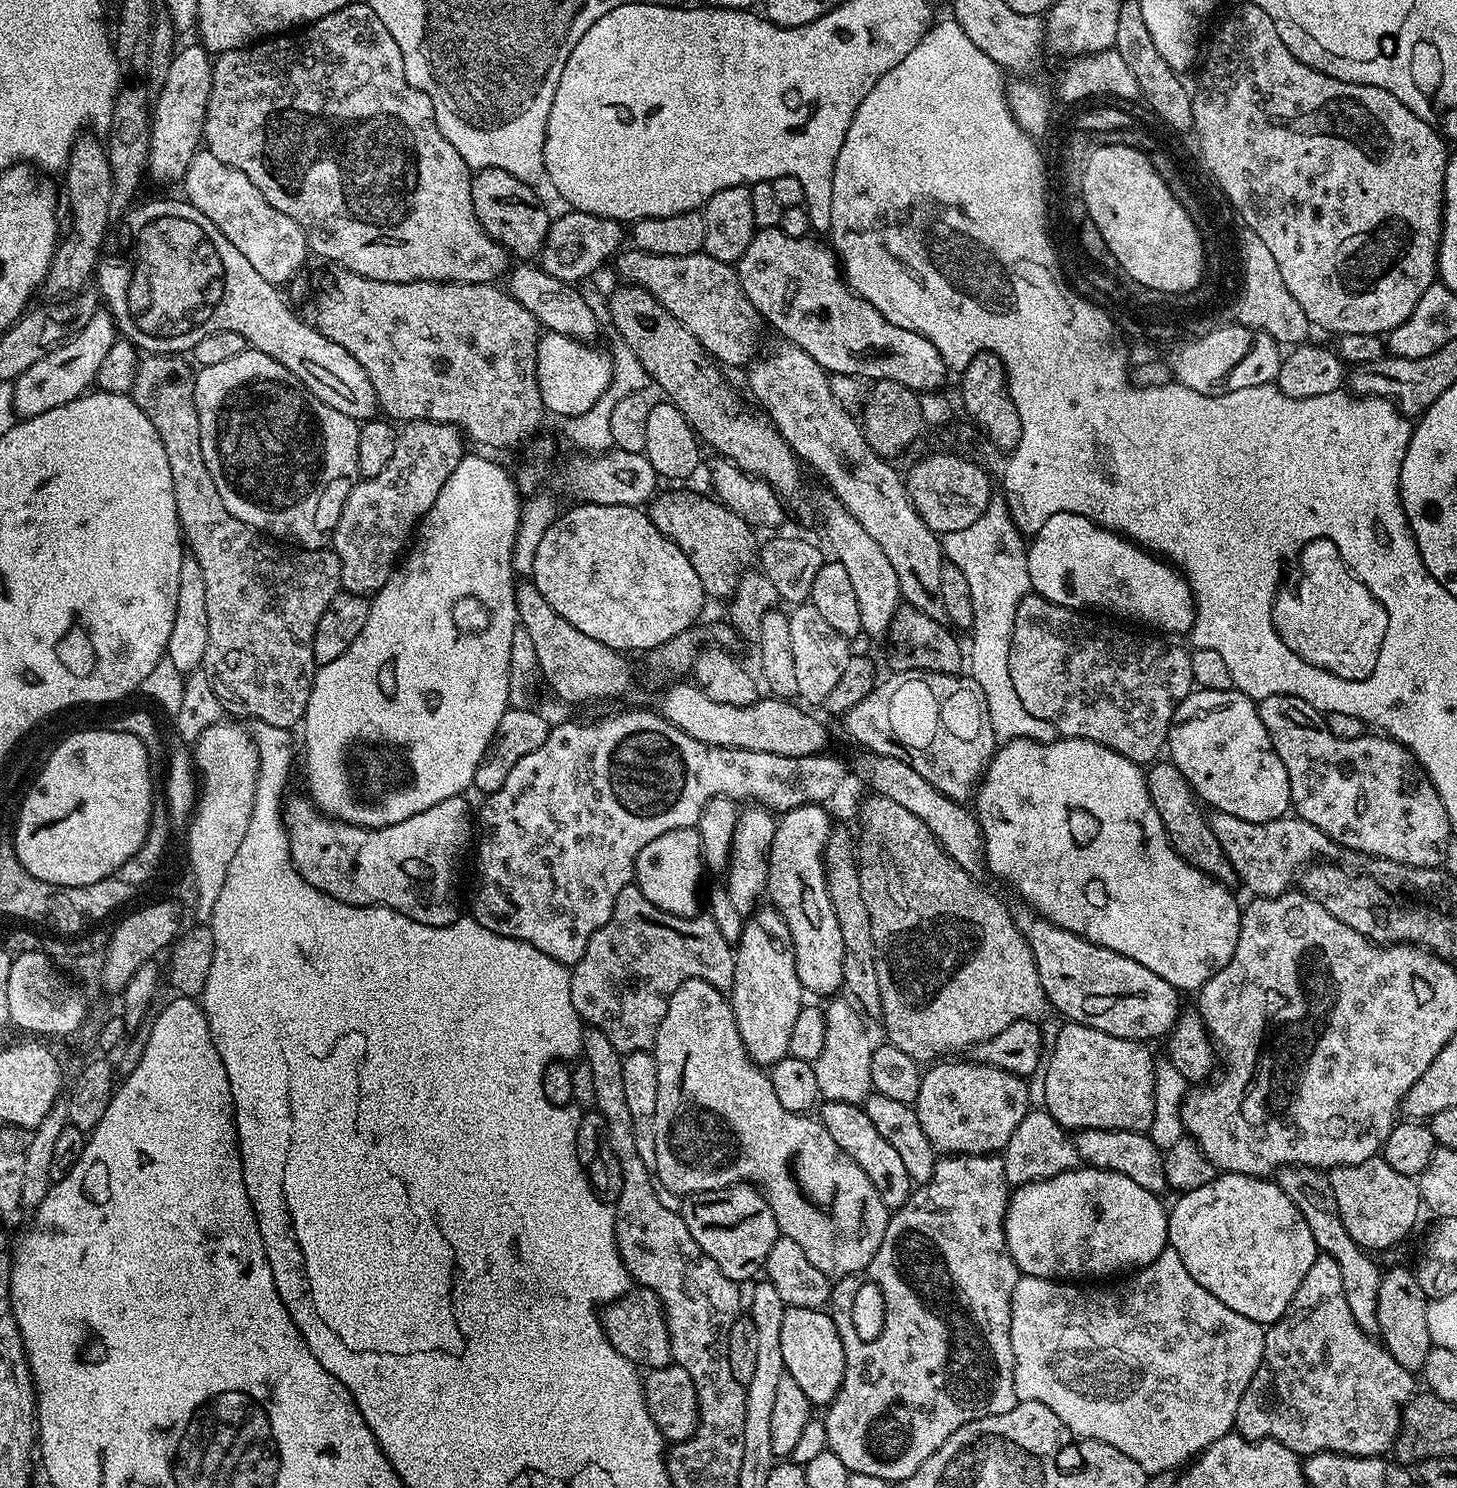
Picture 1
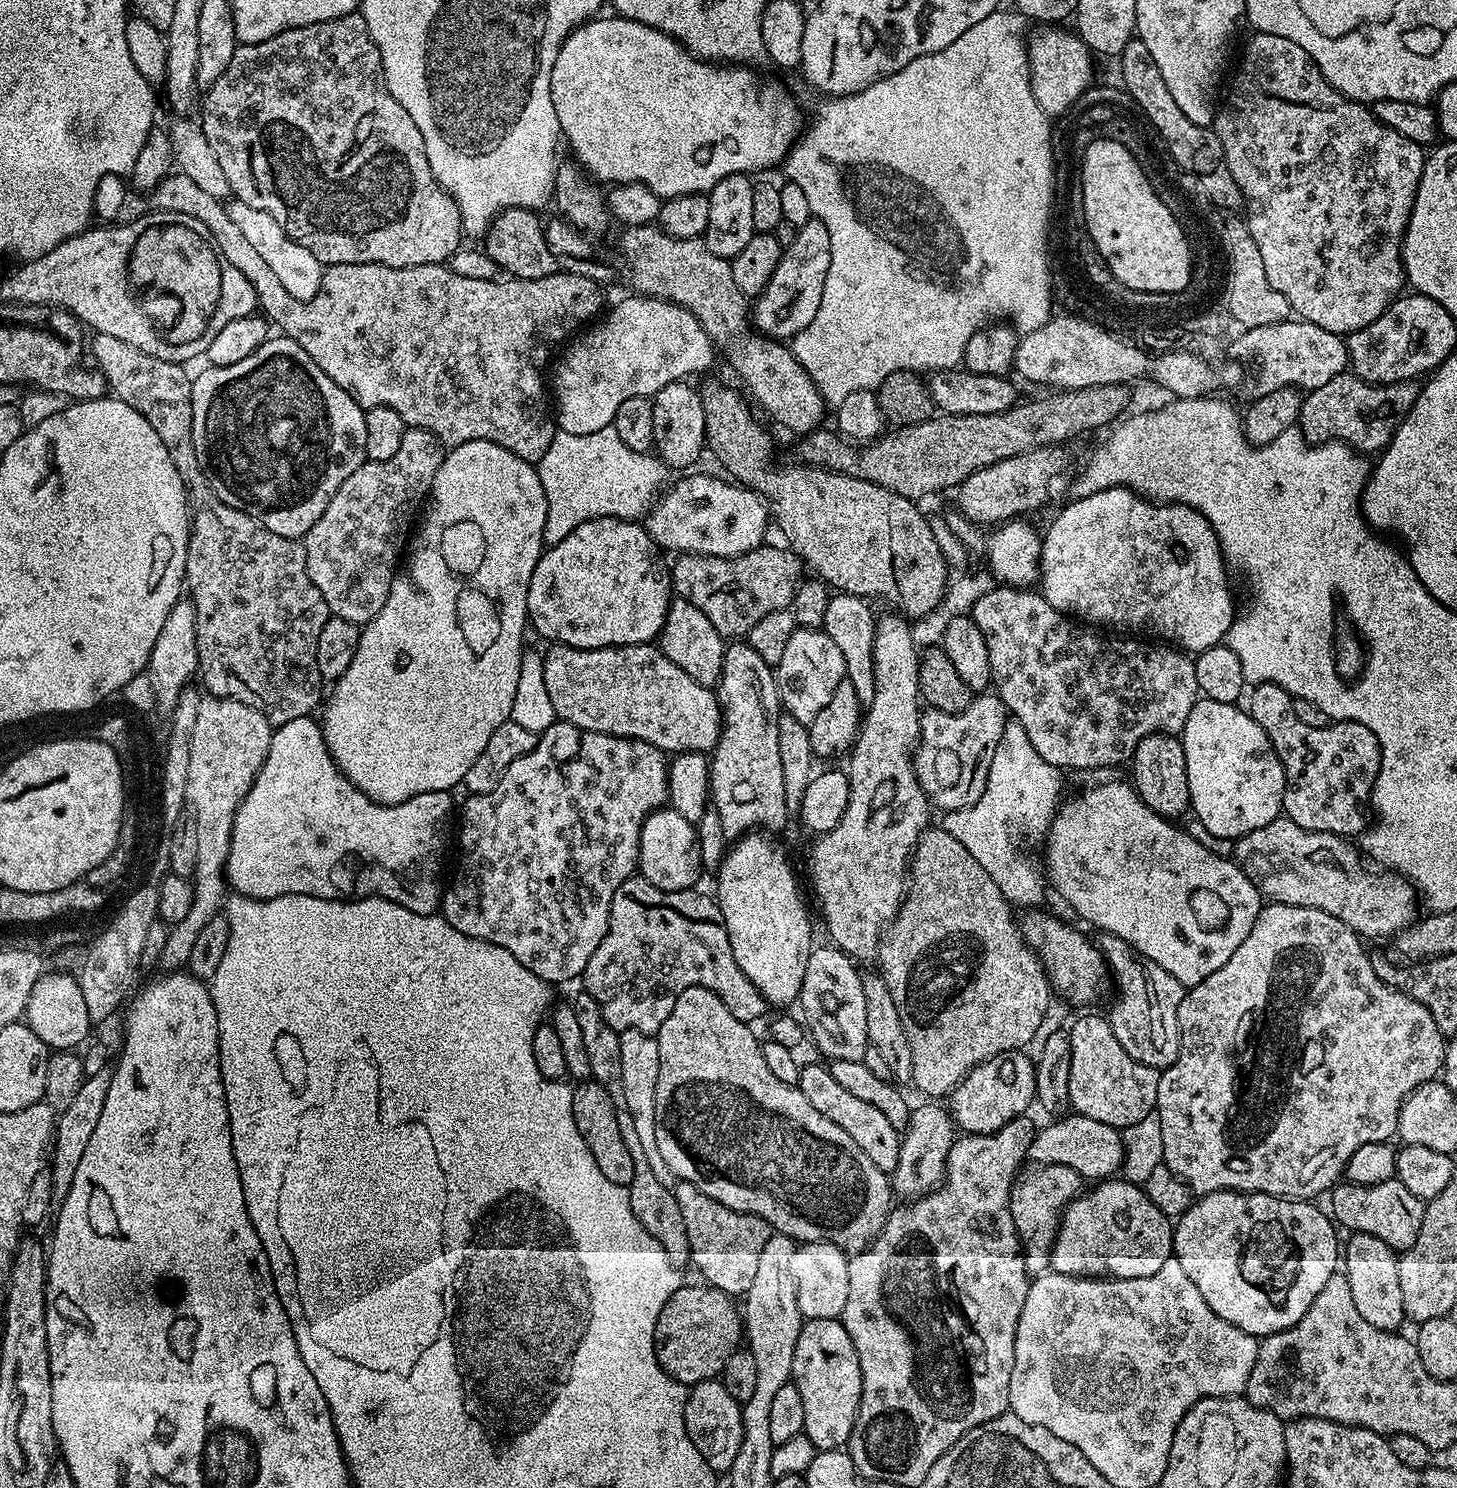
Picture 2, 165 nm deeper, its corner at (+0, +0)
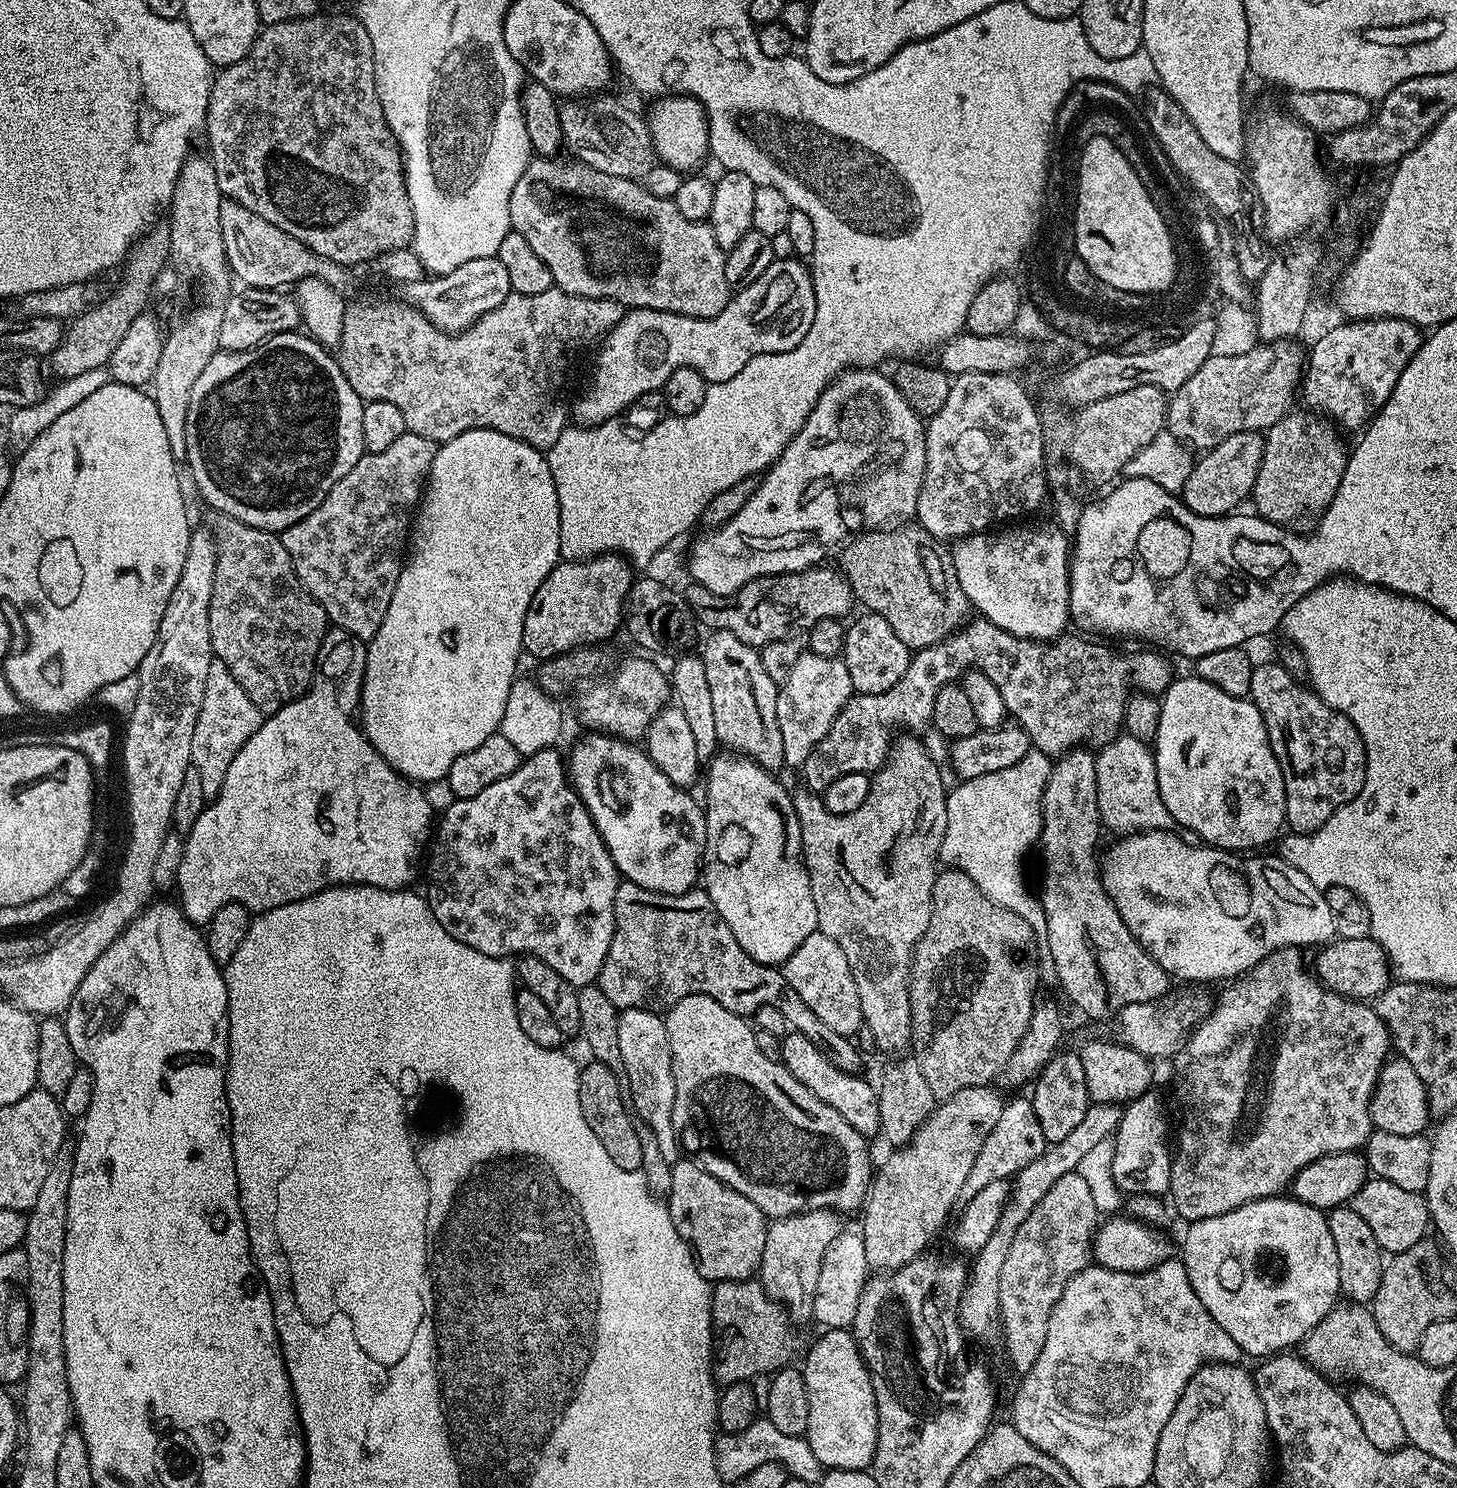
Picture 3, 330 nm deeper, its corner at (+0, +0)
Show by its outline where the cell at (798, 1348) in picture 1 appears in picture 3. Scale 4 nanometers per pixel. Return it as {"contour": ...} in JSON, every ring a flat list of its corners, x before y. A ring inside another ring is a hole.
{"contour":[[830,1328,819,1333,820,1338,813,1344,808,1357,802,1363,806,1398,810,1398,810,1426,806,1439,814,1458,818,1458,821,1469,858,1470,871,1469,872,1459,878,1446,878,1406,872,1379,866,1362,856,1345,856,1338,851,1331,843,1328]]}

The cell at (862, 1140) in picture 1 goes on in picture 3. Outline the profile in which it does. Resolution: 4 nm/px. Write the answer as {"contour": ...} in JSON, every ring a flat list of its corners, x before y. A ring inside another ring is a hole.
{"contour":[[789,1031,781,1039,779,1061,786,1070,790,1070,790,1074,794,1074,794,1078,798,1078,798,1082,802,1082,802,1086,806,1086,806,1090,810,1090,810,1094,814,1094,814,1098,838,1110,838,1114,842,1114,842,1118,846,1118,860,1136,872,1138,879,1133,878,1092,873,1081,871,1084,863,1080,863,1075,838,1070,838,1066,834,1066,834,1062,830,1062,830,1058,826,1058,826,1054,822,1054,822,1050,818,1050,818,1046,800,1032]]}

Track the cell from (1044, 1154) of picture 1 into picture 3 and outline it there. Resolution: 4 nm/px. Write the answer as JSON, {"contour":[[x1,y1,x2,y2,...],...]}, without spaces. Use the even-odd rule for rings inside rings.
{"contour":[[1077,1172,1058,1178,1058,1182,1050,1186,1046,1198,1030,1210,1030,1218,1018,1226,1018,1235,1014,1237,1010,1254,1006,1254,1006,1263,1002,1266,1002,1278,998,1278,999,1327,1004,1328,1004,1348,1017,1374,1028,1372,1030,1366,1038,1362,1038,1354,1042,1354,1042,1345,1046,1343,1050,1314,1058,1298,1062,1298,1066,1282,1089,1267,1092,1237,1097,1227,1094,1198]]}

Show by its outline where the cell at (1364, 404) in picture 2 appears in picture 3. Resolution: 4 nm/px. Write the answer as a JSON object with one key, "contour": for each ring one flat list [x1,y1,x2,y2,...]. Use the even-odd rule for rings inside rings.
{"contour":[[1312,410,1303,411,1289,412,1264,432,1262,466,1258,470,1258,478,1254,478,1250,504,1256,507,1253,508,1255,515,1261,516,1263,520,1269,520,1271,524,1288,526,1291,525,1291,520,1296,520,1307,512,1313,514,1323,512,1334,498,1334,490,1338,490,1338,482,1342,482,1342,474,1346,470,1350,448,1340,441,1341,433,1337,425,1323,414,1317,414]]}

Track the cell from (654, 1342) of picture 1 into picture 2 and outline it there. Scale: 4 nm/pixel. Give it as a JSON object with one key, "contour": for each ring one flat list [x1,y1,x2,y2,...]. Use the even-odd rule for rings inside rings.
{"contour":[[700,1284,682,1286,662,1306,662,1314,658,1314,656,1323,656,1357,661,1366,674,1377,679,1384,691,1386,719,1377,724,1371,730,1354,741,1347,745,1339,744,1322,741,1309,720,1288,703,1288]]}

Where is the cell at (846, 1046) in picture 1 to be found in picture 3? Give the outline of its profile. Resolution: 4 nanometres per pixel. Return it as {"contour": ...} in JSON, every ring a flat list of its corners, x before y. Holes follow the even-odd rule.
{"contour":[[817,930,806,938,790,954,790,958,782,965,782,971,786,982,794,986,798,998,830,1026,830,1030,849,1038,855,1037,861,1025,864,1022,862,1006,858,998,858,986,854,986,854,974,850,974,850,962,846,962,846,954,842,954,842,946,834,942,826,933]]}

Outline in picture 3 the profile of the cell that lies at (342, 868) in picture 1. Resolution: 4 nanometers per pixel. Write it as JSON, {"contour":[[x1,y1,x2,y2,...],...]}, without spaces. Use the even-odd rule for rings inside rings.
{"contour":[[333,627,331,630,324,633,324,640,320,644,320,649,316,655,316,670,312,677,312,687,308,689,304,695,298,697,294,702,290,702,286,706,282,706,277,712,271,713,260,725,260,729,254,734,250,734,250,738,246,742,246,746,242,746,242,750,238,750,238,754,234,754,234,762,230,762,230,770,226,770,226,778,222,782,222,790,218,790,215,798,202,810,202,814,198,814,198,822,194,822,192,829,184,836,184,853,182,854,182,866,178,866,178,878,176,879,175,891,180,892,178,903,180,909,186,914,186,918,197,926,206,926,210,922,210,918,214,918,214,914,223,904,241,904,246,906,253,913,259,914,269,912,272,908,278,906,286,906,290,902,298,902,302,898,312,896,316,892,321,892,327,888,336,888,340,884,365,884,366,886,374,886,375,888,385,888,386,890,394,890,395,888,407,889,416,880,416,875,421,875,422,861,426,856,426,849,430,844,430,837,434,832,434,809,430,806,430,802,426,798,424,788,419,783,413,782,407,776,401,776,399,772,387,764,378,754,378,750,374,750,374,746,368,741,368,737,364,735,359,727,352,725,351,712,355,713,360,706,360,691,362,690,362,682,364,681,364,667,366,666,366,654,368,653,365,641,358,639,354,634,344,632,341,628]]}

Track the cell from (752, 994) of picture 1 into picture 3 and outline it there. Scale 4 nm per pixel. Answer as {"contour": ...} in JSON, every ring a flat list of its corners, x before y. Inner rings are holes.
{"contour":[[717,754,706,765,708,804,704,808,706,842,702,861,702,888,714,902,718,914,738,938,738,946,763,964,782,966,810,934,817,932,818,910,810,890,804,847,795,814,793,793,775,780,773,773,747,756]]}

